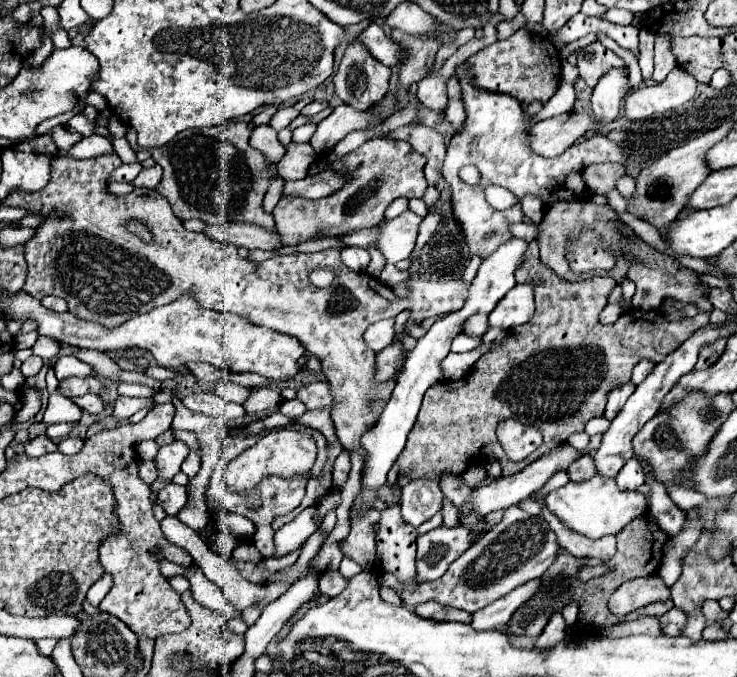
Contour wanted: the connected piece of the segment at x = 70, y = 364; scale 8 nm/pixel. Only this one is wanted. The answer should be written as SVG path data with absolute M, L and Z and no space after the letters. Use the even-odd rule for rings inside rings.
M58 356L54 362L54 372L58 380L70 378L70 376L94 376L94 368L74 356Z

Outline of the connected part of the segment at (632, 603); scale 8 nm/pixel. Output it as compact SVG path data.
M658 574L634 578L630 582L624 582L610 598L608 606L616 616L624 616L628 612L638 610L640 606L646 606L650 602L662 602L670 598L668 586L662 582Z

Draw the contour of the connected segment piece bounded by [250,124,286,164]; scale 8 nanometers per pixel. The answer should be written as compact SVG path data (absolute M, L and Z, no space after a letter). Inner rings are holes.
M268 124L266 126L256 126L252 130L250 146L256 148L256 150L260 150L268 158L268 162L272 162L272 164L278 164L280 158L286 152L286 148L276 138L276 130L272 126L268 126Z

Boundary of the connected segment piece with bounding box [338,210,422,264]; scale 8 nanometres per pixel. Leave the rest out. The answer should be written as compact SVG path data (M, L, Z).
M406 210L394 220L380 222L378 226L372 226L372 228L348 232L338 240L344 242L346 246L360 246L364 250L374 246L386 258L388 264L396 264L408 258L410 252L414 250L420 222L422 222L422 216L414 214L412 210Z

